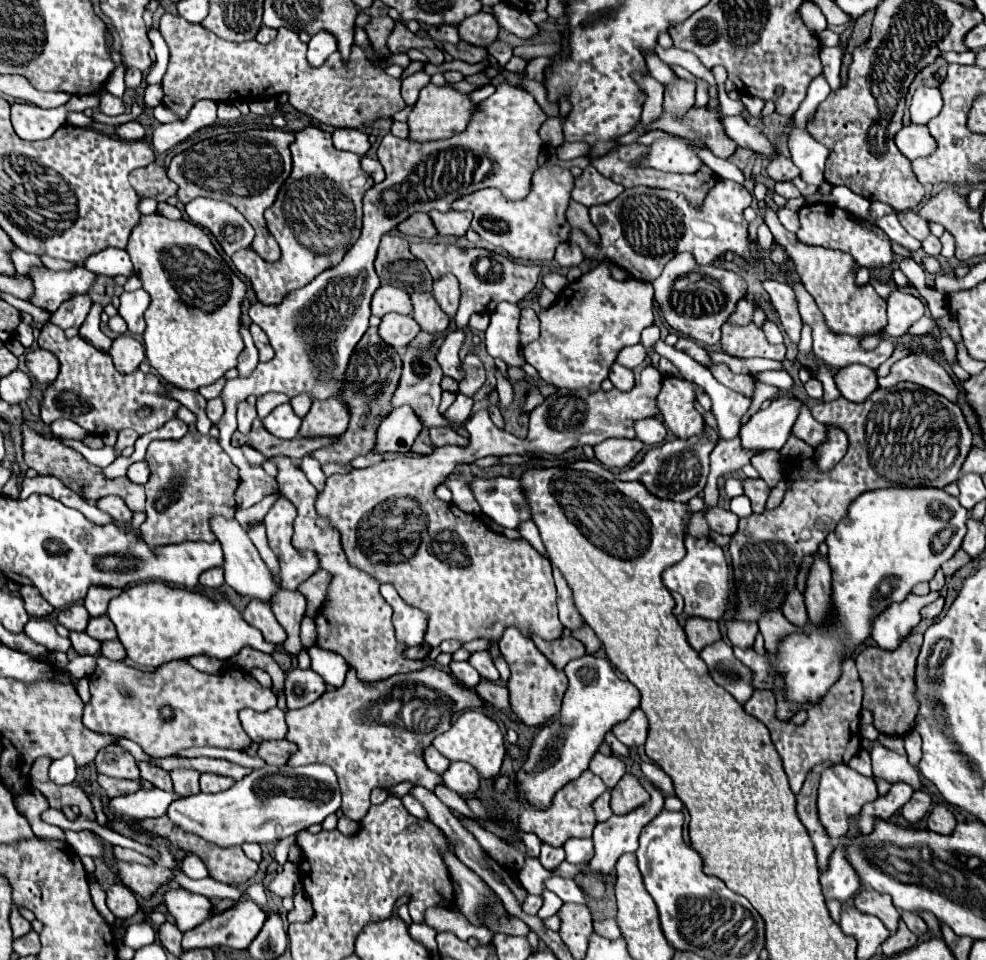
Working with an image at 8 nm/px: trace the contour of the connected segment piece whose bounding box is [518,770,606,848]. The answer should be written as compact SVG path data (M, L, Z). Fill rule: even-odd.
M586 770L576 782L566 784L566 788L562 788L560 792L556 792L554 802L548 810L536 810L536 808L526 808L520 814L520 822L518 828L520 832L534 832L540 842L550 844L550 846L564 846L564 842L568 838L590 838L592 830L596 826L596 816L592 810L592 802L606 790L604 782L592 774L590 770Z

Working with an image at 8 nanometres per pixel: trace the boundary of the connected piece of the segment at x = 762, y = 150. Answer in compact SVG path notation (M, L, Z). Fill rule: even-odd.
M732 116L732 118L722 118L722 124L724 124L724 130L726 134L742 148L748 148L756 154L762 154L762 156L776 156L778 154L778 146L772 144L768 140L768 136L756 128L756 126L750 126L742 116Z

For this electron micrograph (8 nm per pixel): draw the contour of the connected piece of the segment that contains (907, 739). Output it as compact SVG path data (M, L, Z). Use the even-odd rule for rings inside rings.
M912 730L908 736L904 736L904 744L906 744L908 760L916 768L918 766L918 760L920 760L920 744L922 744L922 738L918 736L916 730Z

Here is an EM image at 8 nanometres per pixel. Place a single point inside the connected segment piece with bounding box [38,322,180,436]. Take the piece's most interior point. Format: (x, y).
(89, 391)

